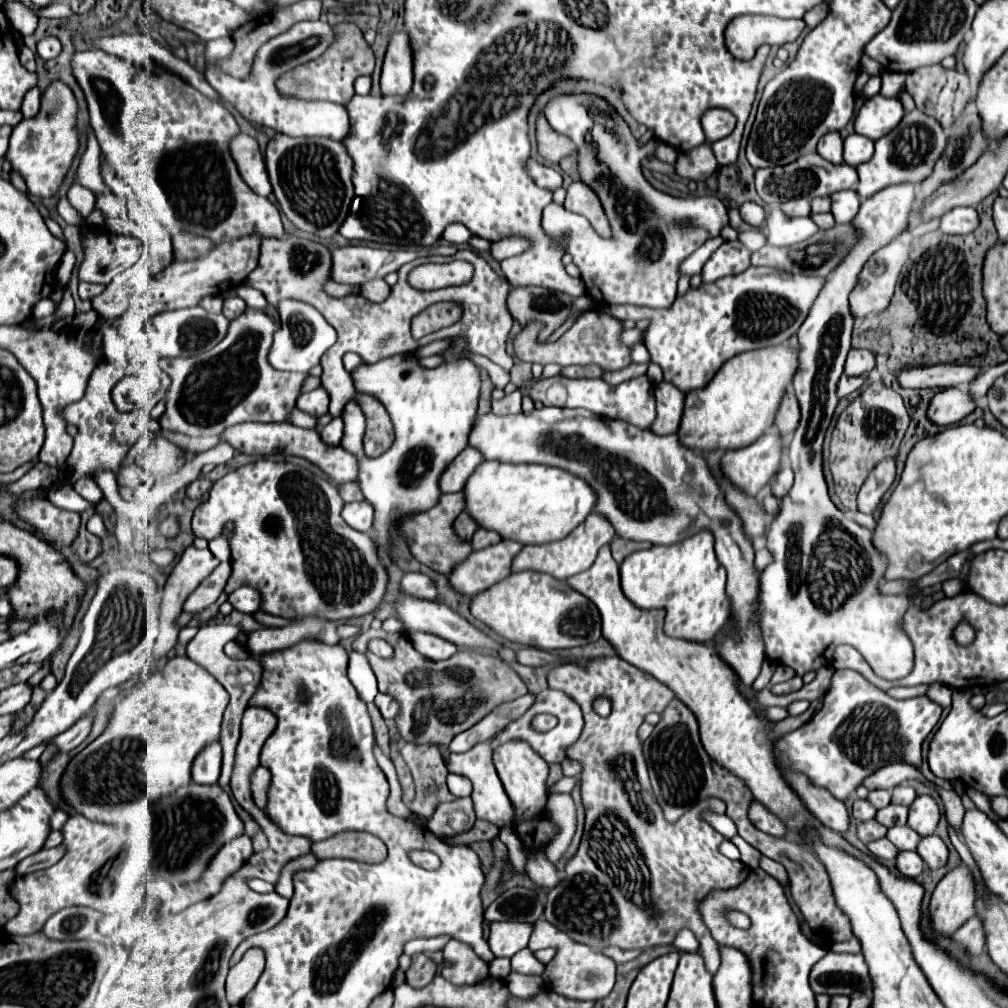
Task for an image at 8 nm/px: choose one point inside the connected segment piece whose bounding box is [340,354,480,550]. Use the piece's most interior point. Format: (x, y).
(433, 409)

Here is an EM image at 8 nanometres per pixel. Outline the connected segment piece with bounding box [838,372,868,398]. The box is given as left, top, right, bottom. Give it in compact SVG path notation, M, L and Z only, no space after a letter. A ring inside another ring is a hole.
M868 372L862 374L862 376L852 376L852 378L850 378L850 376L842 376L840 382L838 382L838 396L840 396L840 398L848 396L850 392L858 390L866 380L868 380Z

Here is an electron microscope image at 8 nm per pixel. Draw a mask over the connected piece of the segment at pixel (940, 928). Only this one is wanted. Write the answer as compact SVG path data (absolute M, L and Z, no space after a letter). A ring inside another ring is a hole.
M958 866L938 882L938 886L930 898L928 912L930 912L930 926L940 936L952 936L968 918L972 918L976 914L976 910L974 910L974 878L968 868Z

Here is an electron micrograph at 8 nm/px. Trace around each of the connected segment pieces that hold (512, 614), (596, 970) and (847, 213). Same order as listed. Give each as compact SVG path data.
M532 570L514 572L496 586L476 594L470 600L470 612L502 638L542 650L584 646L602 636L598 608L584 594L576 592L566 580L556 580L548 574Z
M540 918L534 924L534 932L528 944L530 950L534 948L556 948L556 954L552 962L544 970L544 980L550 990L556 990L556 994L564 994L566 998L572 1000L598 1000L610 994L614 988L614 978L616 978L616 962L602 952L592 950L590 946L574 942L566 932L560 932L556 926L552 926L548 920Z
M844 190L844 192L832 194L830 200L832 200L832 210L830 212L832 212L832 216L838 224L852 222L854 216L858 214L860 200L858 200L858 194L854 190Z

